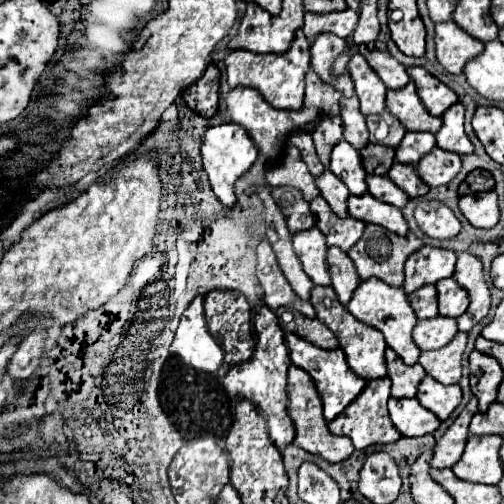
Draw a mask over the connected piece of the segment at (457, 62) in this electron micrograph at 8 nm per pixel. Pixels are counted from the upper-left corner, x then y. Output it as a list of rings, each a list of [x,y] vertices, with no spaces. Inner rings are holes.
[[[448,20],[436,24],[436,60],[450,72],[462,74],[464,64],[474,56],[482,54],[484,44],[476,42],[470,34],[466,34],[456,22]]]

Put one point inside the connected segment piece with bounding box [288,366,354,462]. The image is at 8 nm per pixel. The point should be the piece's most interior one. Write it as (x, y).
(305, 408)

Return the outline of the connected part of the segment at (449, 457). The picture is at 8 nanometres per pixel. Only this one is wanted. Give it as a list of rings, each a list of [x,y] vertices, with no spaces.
[[[460,412],[460,416],[454,420],[454,424],[446,430],[446,434],[436,442],[434,446],[434,456],[430,460],[432,468],[452,468],[466,446],[466,438],[468,438],[468,424],[470,424],[472,414],[470,412]]]

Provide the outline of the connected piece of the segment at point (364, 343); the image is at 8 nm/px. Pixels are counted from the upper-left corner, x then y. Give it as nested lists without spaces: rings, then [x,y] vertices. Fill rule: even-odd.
[[[314,286],[312,288],[312,294],[310,294],[310,302],[316,310],[316,318],[322,320],[338,338],[340,342],[340,348],[344,350],[346,354],[346,362],[348,366],[364,380],[372,380],[372,378],[380,378],[380,376],[386,376],[386,366],[384,366],[384,350],[386,350],[386,342],[384,342],[384,336],[372,328],[372,326],[366,326],[364,322],[356,320],[348,310],[346,306],[342,306],[336,298],[336,292],[332,290],[332,286]]]

